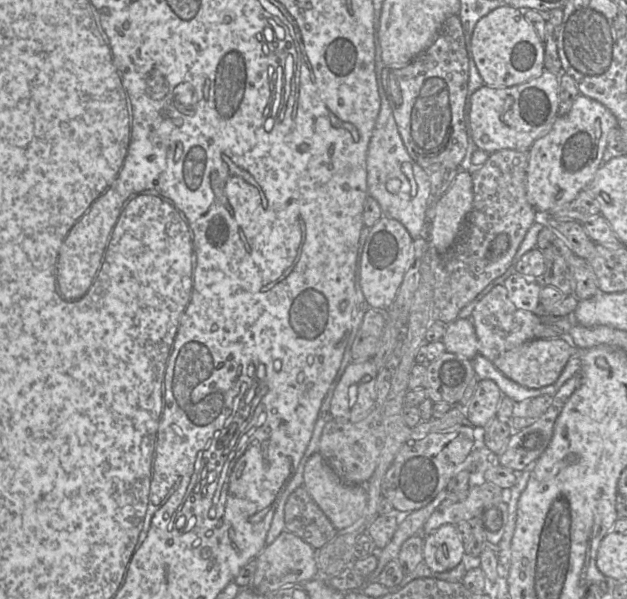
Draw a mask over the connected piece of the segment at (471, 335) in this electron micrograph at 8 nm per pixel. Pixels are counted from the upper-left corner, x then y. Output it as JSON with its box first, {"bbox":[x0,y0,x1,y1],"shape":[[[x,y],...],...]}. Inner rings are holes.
{"bbox":[441,318,478,360],"shape":[[[457,318],[446,324],[441,340],[446,352],[462,355],[473,360],[478,354],[478,339],[475,328],[469,318]]]}

